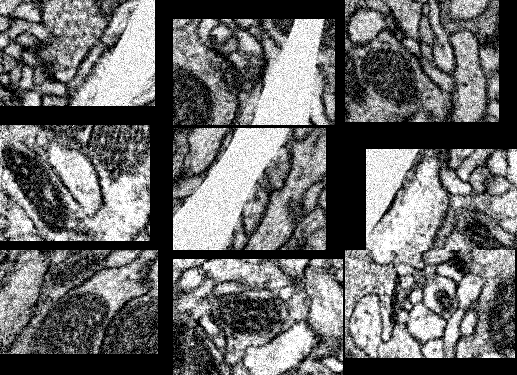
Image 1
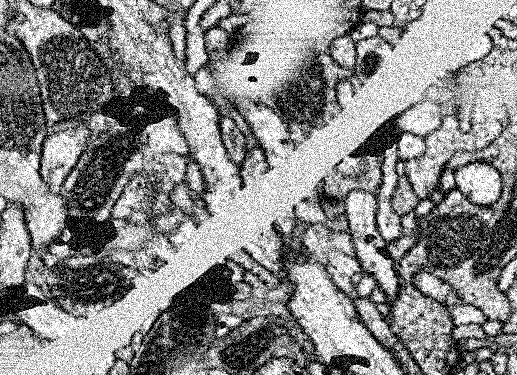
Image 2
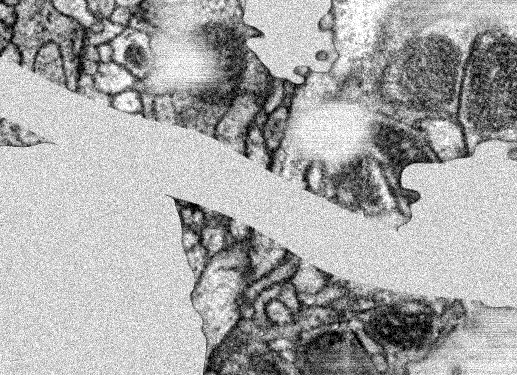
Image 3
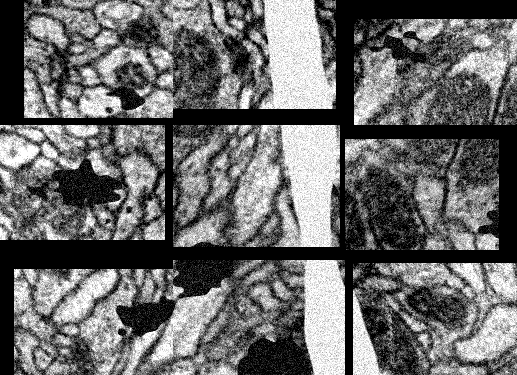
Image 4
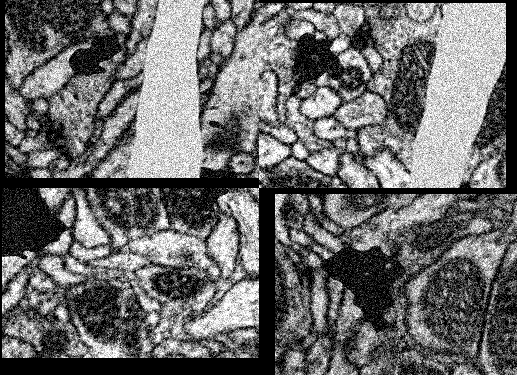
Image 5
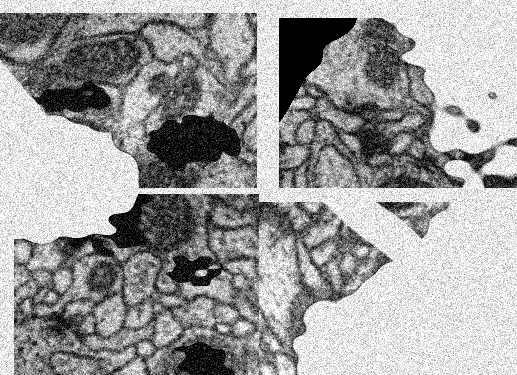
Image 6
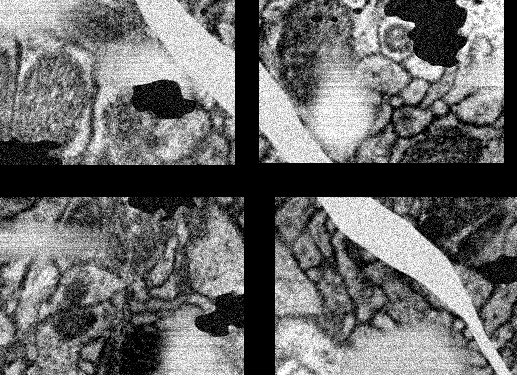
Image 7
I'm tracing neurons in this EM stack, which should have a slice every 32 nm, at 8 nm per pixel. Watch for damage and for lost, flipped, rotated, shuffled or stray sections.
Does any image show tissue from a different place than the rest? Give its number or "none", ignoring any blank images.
none

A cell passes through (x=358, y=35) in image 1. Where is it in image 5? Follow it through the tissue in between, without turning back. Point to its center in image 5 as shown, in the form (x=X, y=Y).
(x=259, y=151)

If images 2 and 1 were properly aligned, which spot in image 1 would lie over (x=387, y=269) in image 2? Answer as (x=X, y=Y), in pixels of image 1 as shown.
(x=460, y=107)

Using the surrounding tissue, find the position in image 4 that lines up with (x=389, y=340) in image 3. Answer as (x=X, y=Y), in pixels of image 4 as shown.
(x=430, y=319)

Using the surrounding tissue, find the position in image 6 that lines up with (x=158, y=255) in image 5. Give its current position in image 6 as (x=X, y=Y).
(x=143, y=107)

